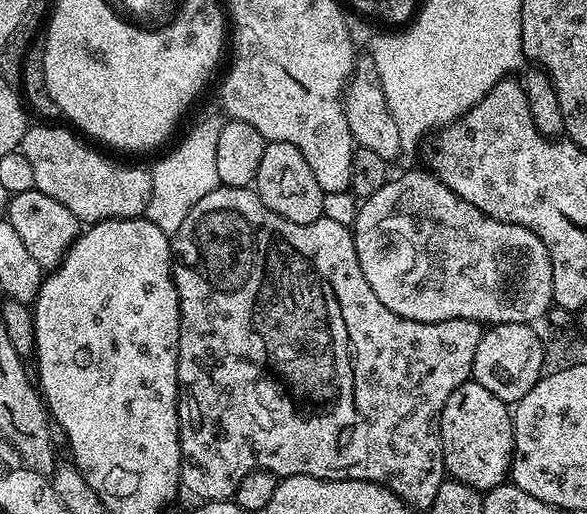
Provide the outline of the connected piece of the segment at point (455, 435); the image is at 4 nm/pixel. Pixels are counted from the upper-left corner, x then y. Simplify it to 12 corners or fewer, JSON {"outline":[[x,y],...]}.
{"outline":[[473,379],[444,403],[447,474],[503,484],[511,406]]}

